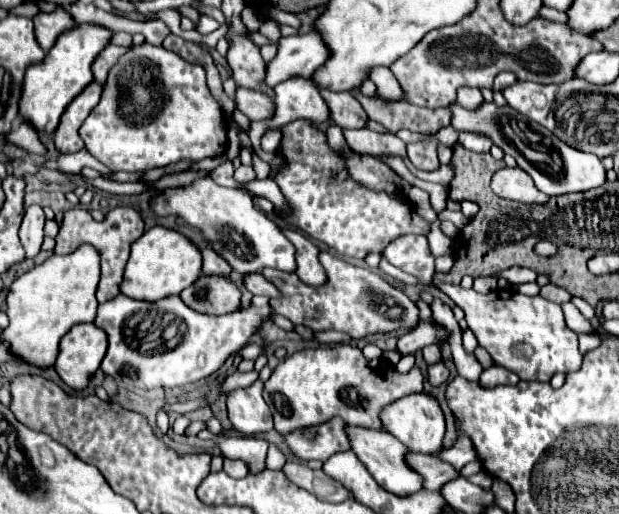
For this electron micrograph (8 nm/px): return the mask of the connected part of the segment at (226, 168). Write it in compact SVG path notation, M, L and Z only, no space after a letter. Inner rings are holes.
M226 161L213 169L213 171L209 171L209 177L213 177L213 181L219 183L219 185L227 185L227 187L239 189L239 185L237 185L237 181L234 179L234 171L233 163Z

